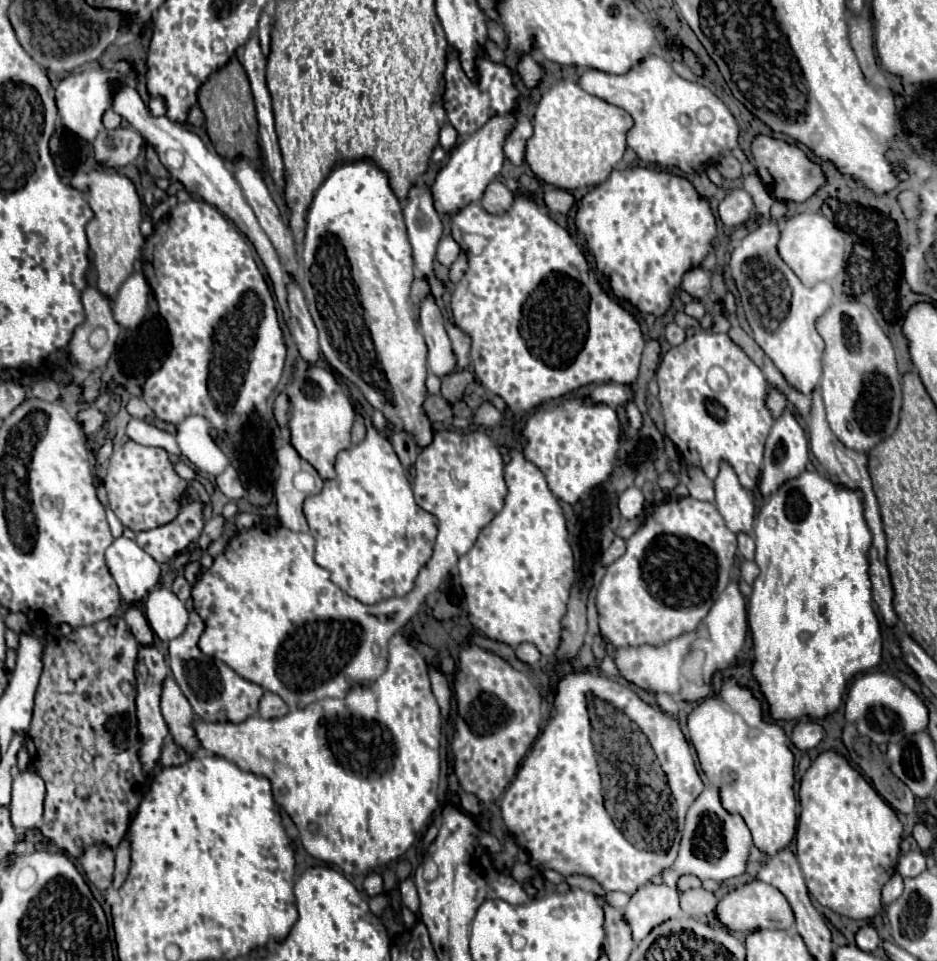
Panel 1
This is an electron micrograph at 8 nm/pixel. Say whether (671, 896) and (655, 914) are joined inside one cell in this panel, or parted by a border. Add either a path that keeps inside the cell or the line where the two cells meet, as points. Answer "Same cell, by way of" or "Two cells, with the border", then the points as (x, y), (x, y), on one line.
Same cell, by way of (667, 908)

